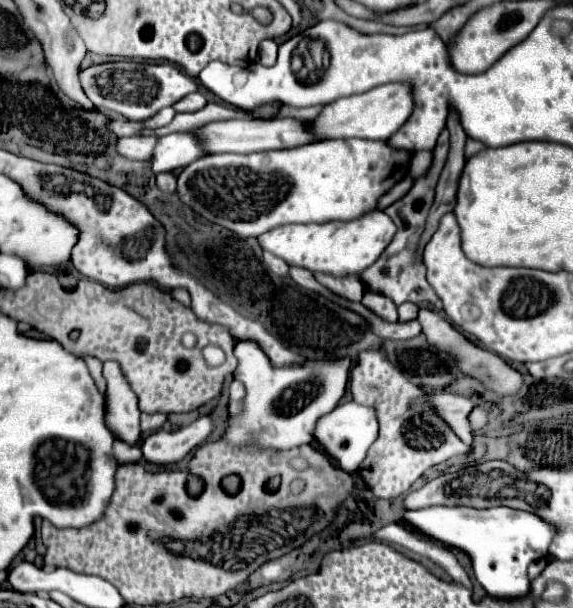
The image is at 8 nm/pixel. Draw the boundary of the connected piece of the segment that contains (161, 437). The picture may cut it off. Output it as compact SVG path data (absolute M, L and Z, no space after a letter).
M200 417L192 425L182 427L174 433L156 431L148 435L140 449L146 461L158 463L158 465L170 465L180 461L186 453L190 453L194 447L198 447L212 431L210 417Z

